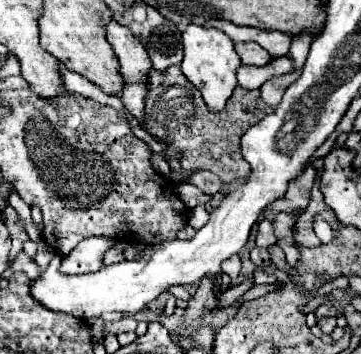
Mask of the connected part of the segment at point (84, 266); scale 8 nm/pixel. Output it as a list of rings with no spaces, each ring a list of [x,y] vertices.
[[[107,236],[85,238],[69,256],[61,262],[61,274],[89,274],[101,268],[103,254],[113,246],[113,240]]]

